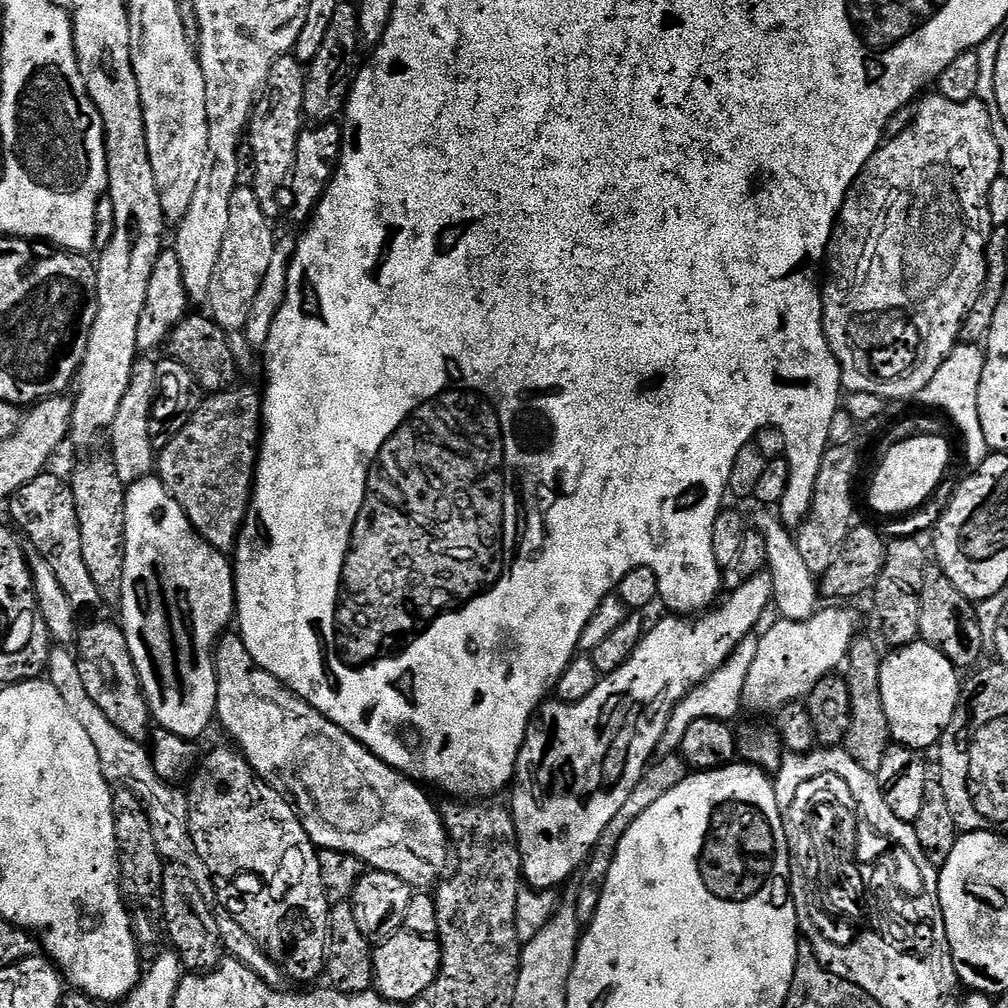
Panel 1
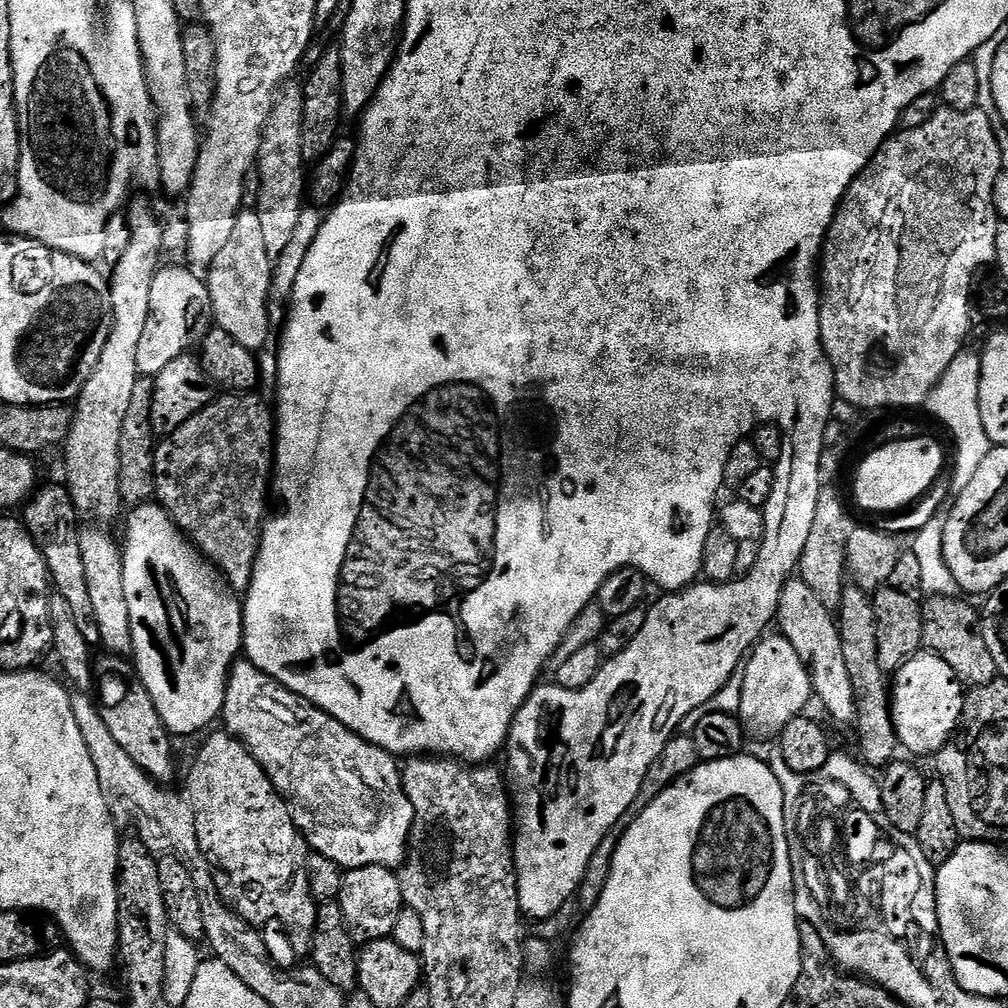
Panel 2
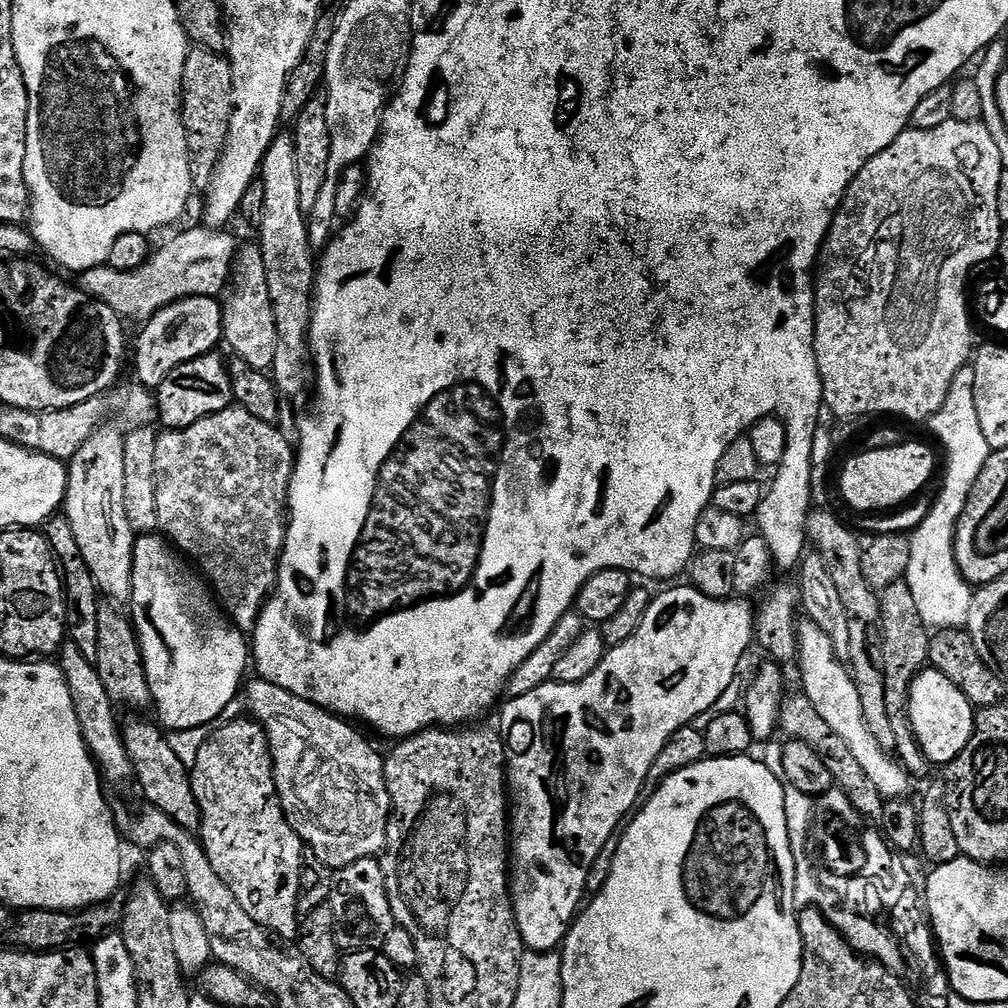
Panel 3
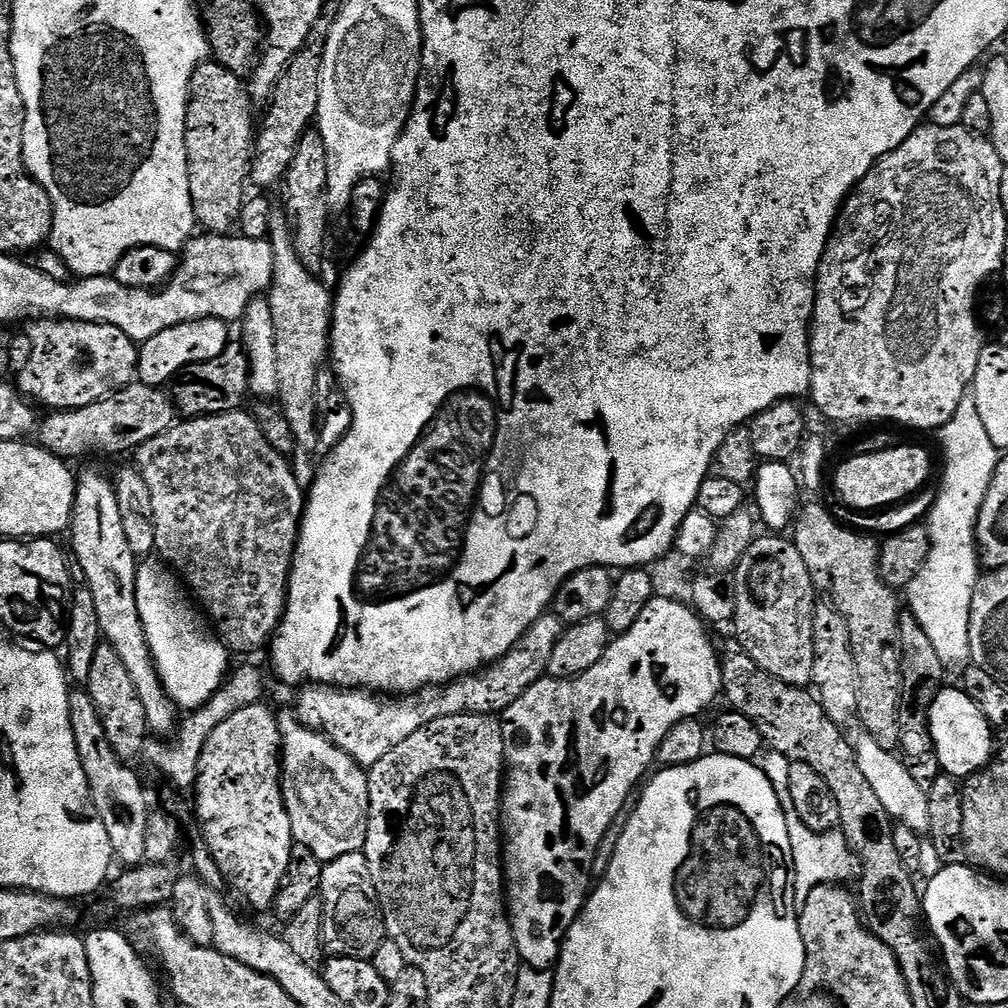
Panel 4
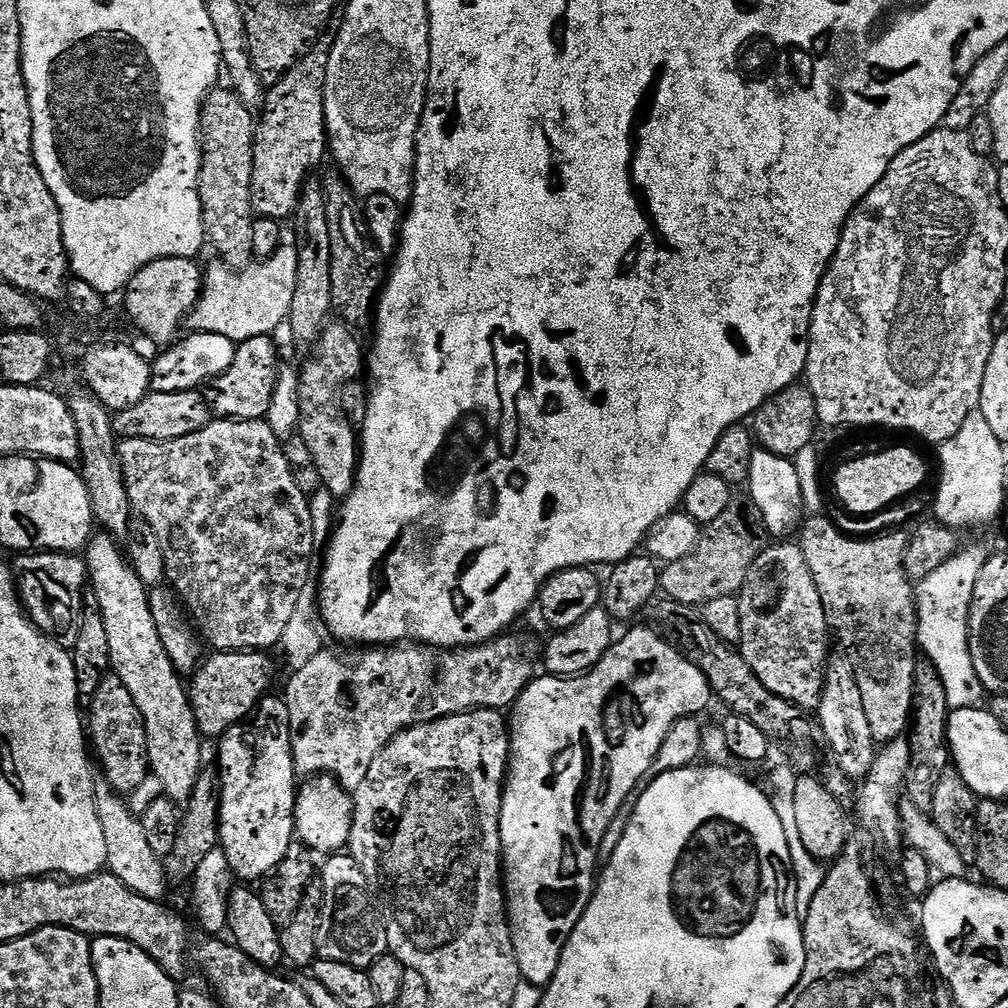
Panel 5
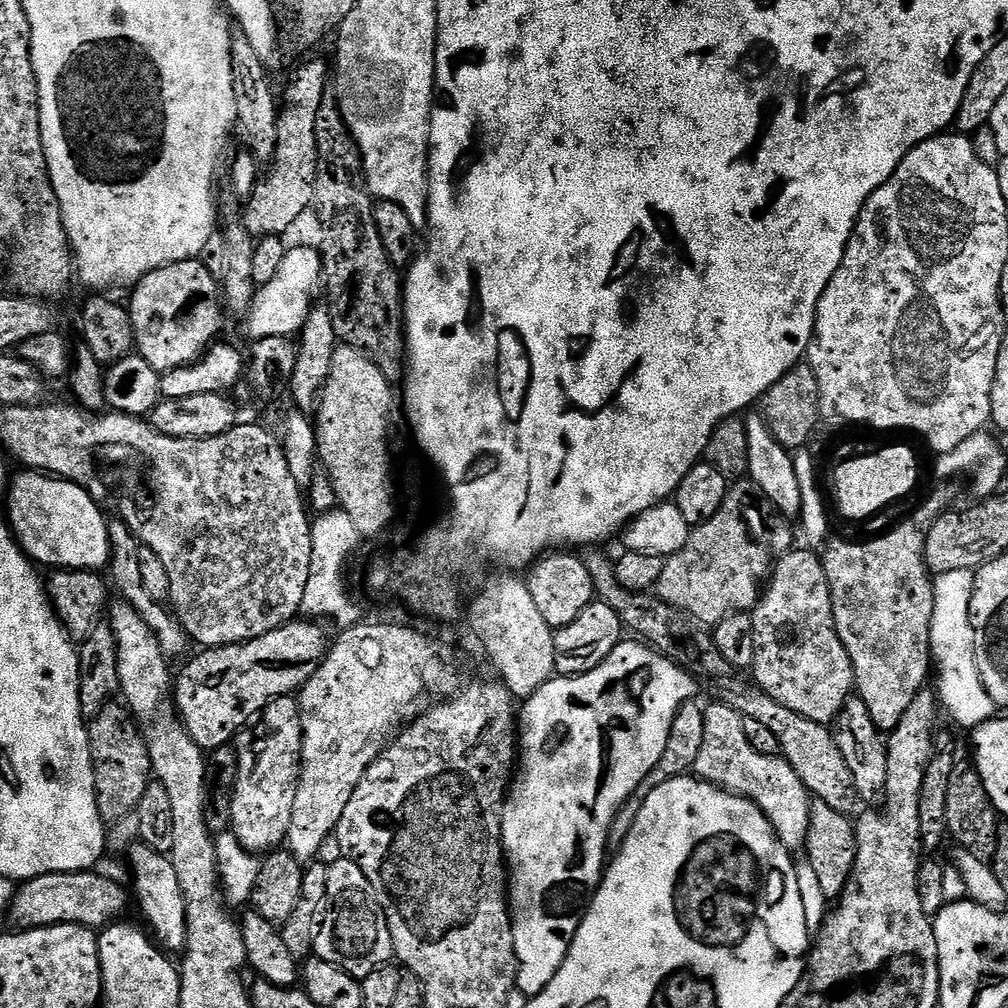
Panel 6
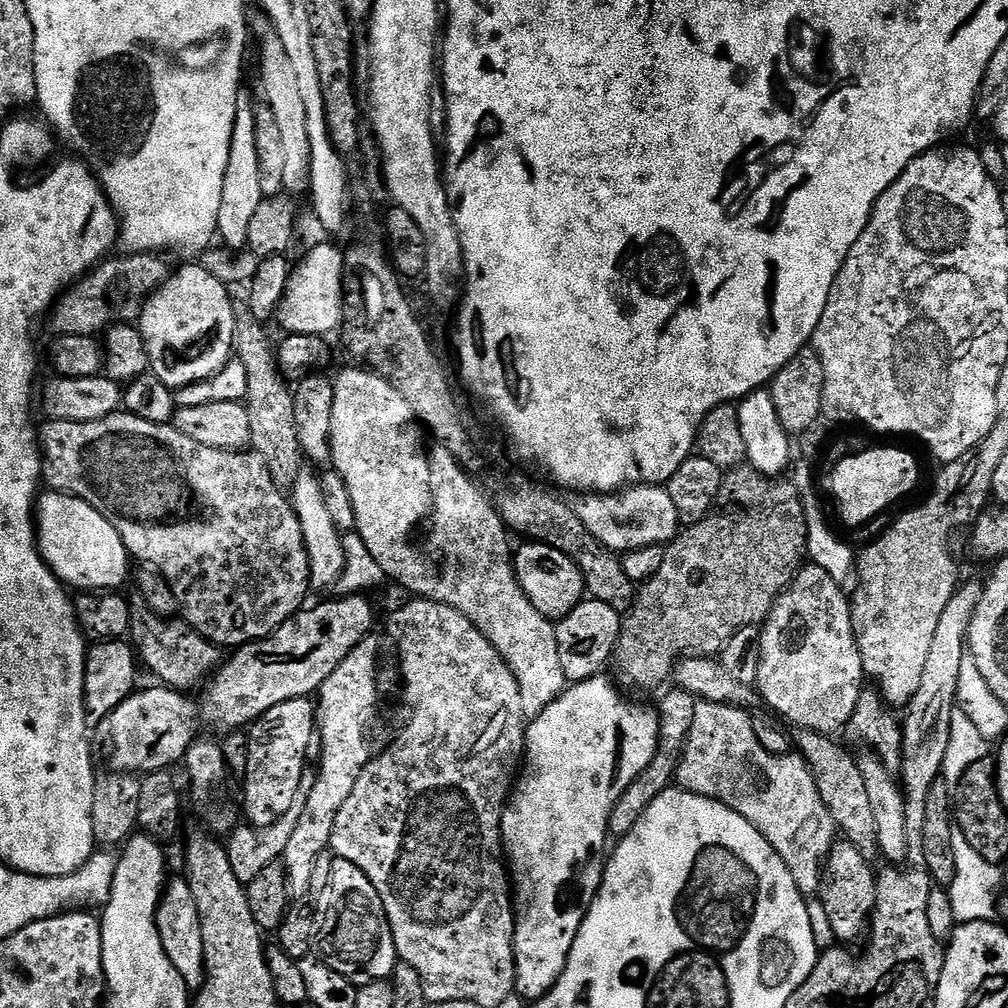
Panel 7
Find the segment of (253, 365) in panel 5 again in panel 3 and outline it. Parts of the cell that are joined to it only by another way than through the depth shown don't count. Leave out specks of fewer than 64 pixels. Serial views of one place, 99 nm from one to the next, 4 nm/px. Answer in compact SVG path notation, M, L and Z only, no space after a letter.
M219 351L207 352L204 356L194 358L190 362L182 362L155 389L156 414L159 423L165 429L185 428L194 426L202 418L210 414L218 414L226 410L232 403L232 383L228 373L225 357L220 357Z

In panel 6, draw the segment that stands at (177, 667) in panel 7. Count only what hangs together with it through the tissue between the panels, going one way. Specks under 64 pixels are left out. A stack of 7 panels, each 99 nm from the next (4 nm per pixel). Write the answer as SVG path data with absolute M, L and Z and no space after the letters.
M119 518L113 519L108 526L108 537L110 538L110 546L112 547L112 559L110 561L110 573L112 572L111 583L114 585L116 583L116 588L121 592L123 599L127 603L131 604L134 610L138 610L138 614L146 622L146 626L150 626L150 630L158 638L158 646L162 646L165 656L169 658L175 658L175 656L189 655L188 647L190 647L190 641L187 632L185 632L182 625L180 625L179 620L176 619L175 615L161 601L150 598L150 594L146 591L146 586L142 582L142 562L140 561L140 549L142 547L139 540L137 540L136 535L128 529L126 522Z

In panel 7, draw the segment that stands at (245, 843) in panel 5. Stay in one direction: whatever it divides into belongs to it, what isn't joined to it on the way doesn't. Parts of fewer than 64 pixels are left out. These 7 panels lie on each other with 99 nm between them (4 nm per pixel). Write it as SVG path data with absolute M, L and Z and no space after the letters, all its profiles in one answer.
M308 698L282 702L247 729L248 774L242 780L242 812L251 827L270 826L278 822L290 806L294 806L306 774L304 759L308 756L312 740L314 744L314 717L317 712L317 705Z

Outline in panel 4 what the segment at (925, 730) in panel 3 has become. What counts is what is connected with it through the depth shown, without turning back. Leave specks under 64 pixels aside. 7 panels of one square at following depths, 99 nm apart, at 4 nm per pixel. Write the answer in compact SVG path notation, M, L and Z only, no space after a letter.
M941 687L934 698L930 714L930 734L934 738L934 750L938 750L938 762L943 775L967 778L988 767L994 759L994 729L982 710L964 693L963 687Z

